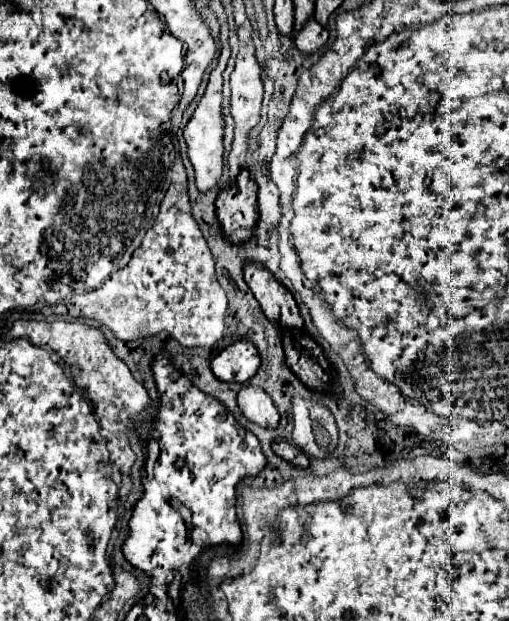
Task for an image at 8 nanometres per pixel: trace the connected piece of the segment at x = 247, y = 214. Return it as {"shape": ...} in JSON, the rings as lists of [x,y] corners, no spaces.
{"shape":[[[243,169],[233,185],[225,187],[217,195],[217,217],[231,243],[243,243],[251,239],[259,209],[257,209],[257,183],[251,179],[249,169]]]}

